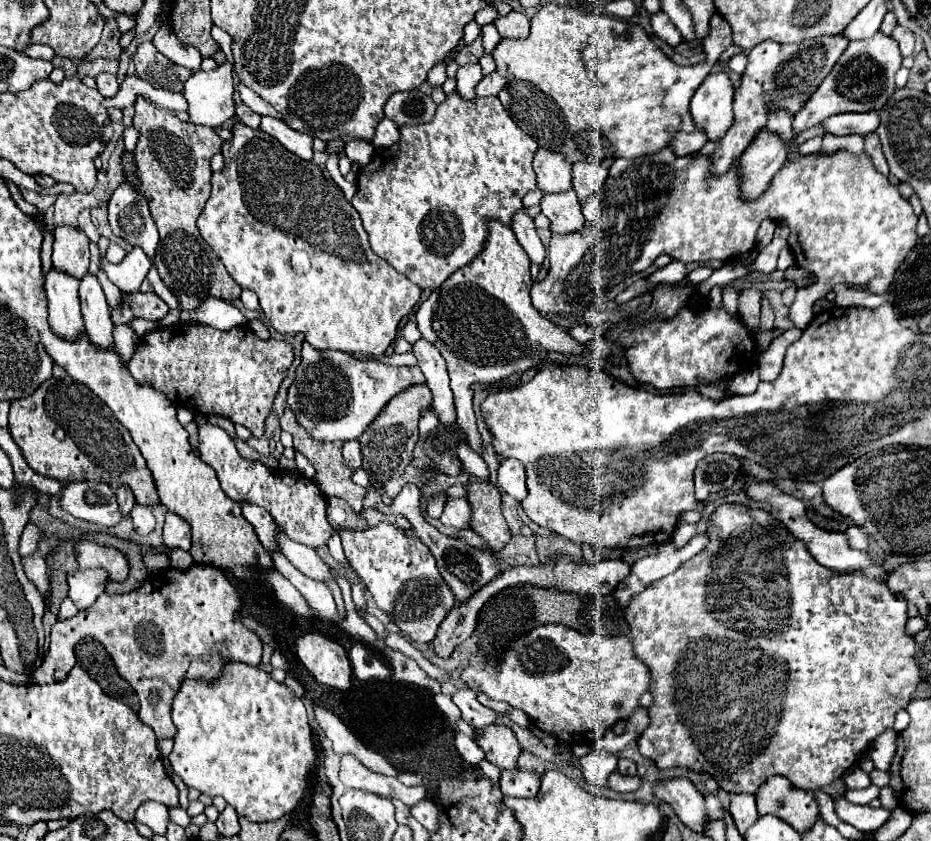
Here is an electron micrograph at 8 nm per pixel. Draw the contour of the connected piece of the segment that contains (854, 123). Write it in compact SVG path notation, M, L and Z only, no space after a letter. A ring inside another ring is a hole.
M855 112L855 114L835 114L821 122L823 130L827 134L835 136L847 136L847 134L859 134L867 136L877 130L879 116L877 112Z

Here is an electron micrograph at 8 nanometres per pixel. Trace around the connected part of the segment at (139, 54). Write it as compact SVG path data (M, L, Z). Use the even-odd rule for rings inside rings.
M141 42L133 54L137 76L155 88L183 92L183 84L193 74L161 56L151 42Z

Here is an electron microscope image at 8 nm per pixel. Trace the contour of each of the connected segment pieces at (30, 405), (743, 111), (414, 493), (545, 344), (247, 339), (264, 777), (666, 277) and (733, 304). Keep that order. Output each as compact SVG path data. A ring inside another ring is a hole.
M69 376L63 380L49 378L33 396L13 400L9 408L9 432L21 448L25 462L41 476L59 482L95 480L105 482L111 488L127 486L141 506L161 502L153 474L127 428L85 384L75 382ZM57 428L65 430L63 440L55 438Z
M843 34L813 38L801 44L777 44L771 40L757 44L749 52L747 68L741 74L741 86L735 90L735 124L733 128L729 128L719 148L711 156L709 174L721 176L731 168L731 164L745 152L753 138L767 126L767 110L785 108L795 116L811 98L811 94L819 88L819 84L825 80L825 76L831 72L847 44L849 40L845 40Z
M407 484L396 496L395 502L392 502L391 506L386 506L383 502L380 502L375 504L373 508L385 514L394 516L403 515L410 521L413 530L415 530L415 536L423 544L427 544L429 550L431 550L431 554L435 556L437 568L439 568L441 576L445 578L447 586L451 588L457 604L463 604L465 600L469 600L475 592L479 592L487 582L491 582L499 574L501 566L499 566L497 558L493 556L493 552L483 552L483 550L477 550L477 548L465 544L463 540L447 538L441 532L437 532L437 528L433 528L433 526L429 526L425 522L423 513L419 510L419 488L415 484Z
M489 220L487 246L465 268L459 268L417 310L417 326L443 358L451 376L455 394L457 424L461 424L469 446L483 454L483 440L471 410L473 382L499 382L511 374L525 372L539 364L547 352L581 354L583 346L575 342L563 328L543 318L531 304L531 260L513 236L513 230L501 220Z
M177 322L141 336L129 362L129 372L139 384L153 384L173 404L187 406L201 416L225 416L261 438L265 418L291 362L291 344L275 338L261 340L249 326L217 330L207 324Z
M227 664L225 672L221 676L221 680L215 682L201 682L201 680L187 680L181 690L177 692L175 700L173 700L173 722L177 726L177 736L175 736L175 746L169 754L173 772L187 784L187 788L197 788L201 794L215 798L215 796L223 796L227 800L227 804L231 804L239 816L249 818L251 822L269 822L269 820L277 820L281 816L285 816L287 812L291 812L305 788L307 788L307 780L315 770L315 762L317 762L317 750L315 750L315 742L313 742L313 732L307 724L307 710L303 706L303 702L285 686L279 684L271 678L271 674L263 672L261 668L253 668L249 664Z
M671 262L665 268L659 268L655 274L650 275L646 279L655 284L675 284L681 282L687 276L686 264L683 262Z
M727 286L727 288L723 290L722 304L725 306L727 312L736 313L739 292L741 292L741 288L735 288L735 286Z

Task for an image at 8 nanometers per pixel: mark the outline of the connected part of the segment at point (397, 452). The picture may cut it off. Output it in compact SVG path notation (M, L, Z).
M415 384L403 390L399 396L393 396L381 414L369 424L369 428L359 436L363 468L369 472L369 480L373 488L379 488L389 478L397 478L405 472L409 462L413 460L413 448L419 440L417 422L421 418L421 408L431 408L431 394L427 384Z

